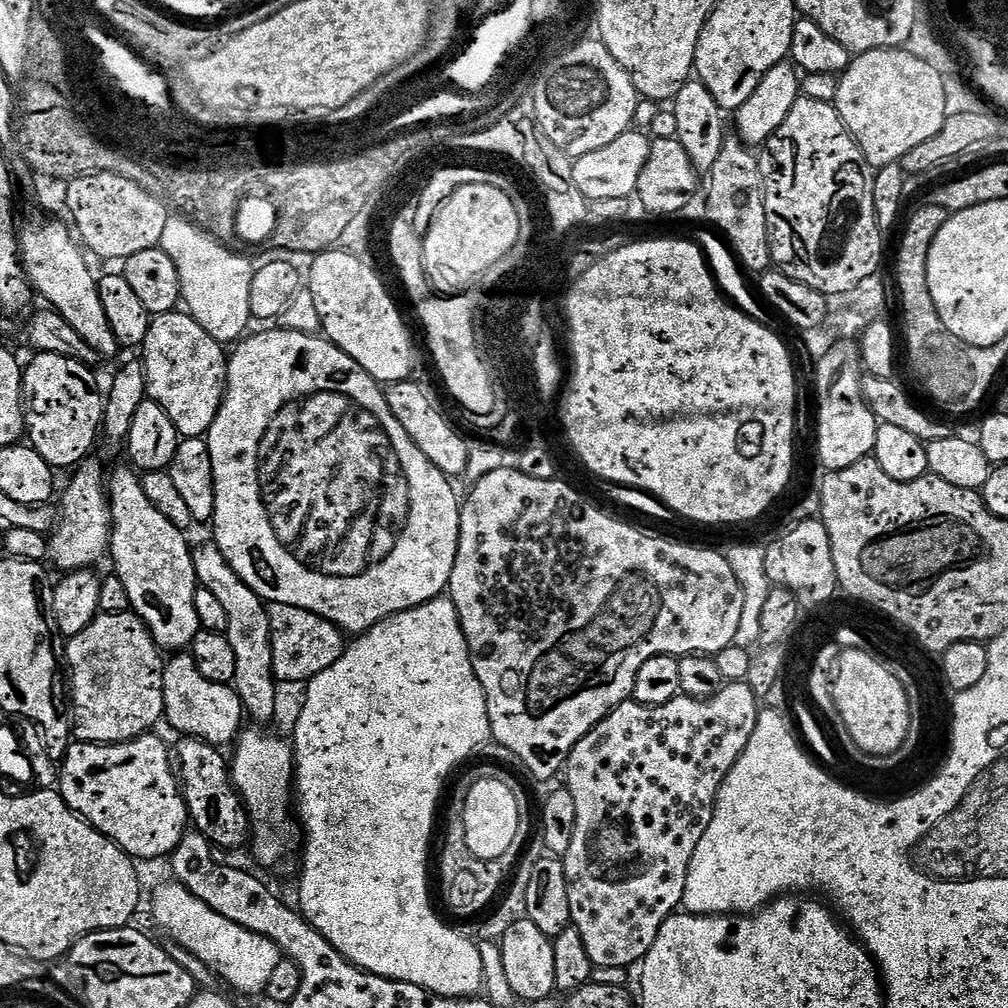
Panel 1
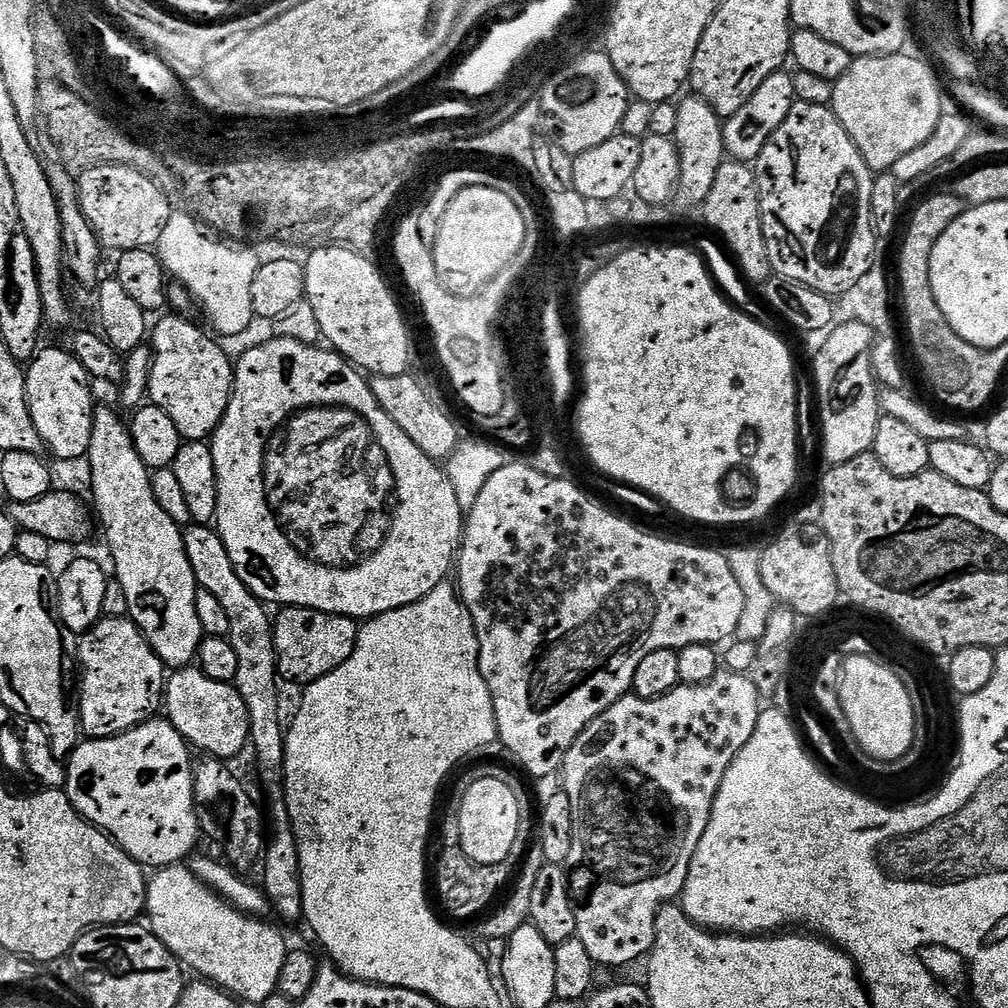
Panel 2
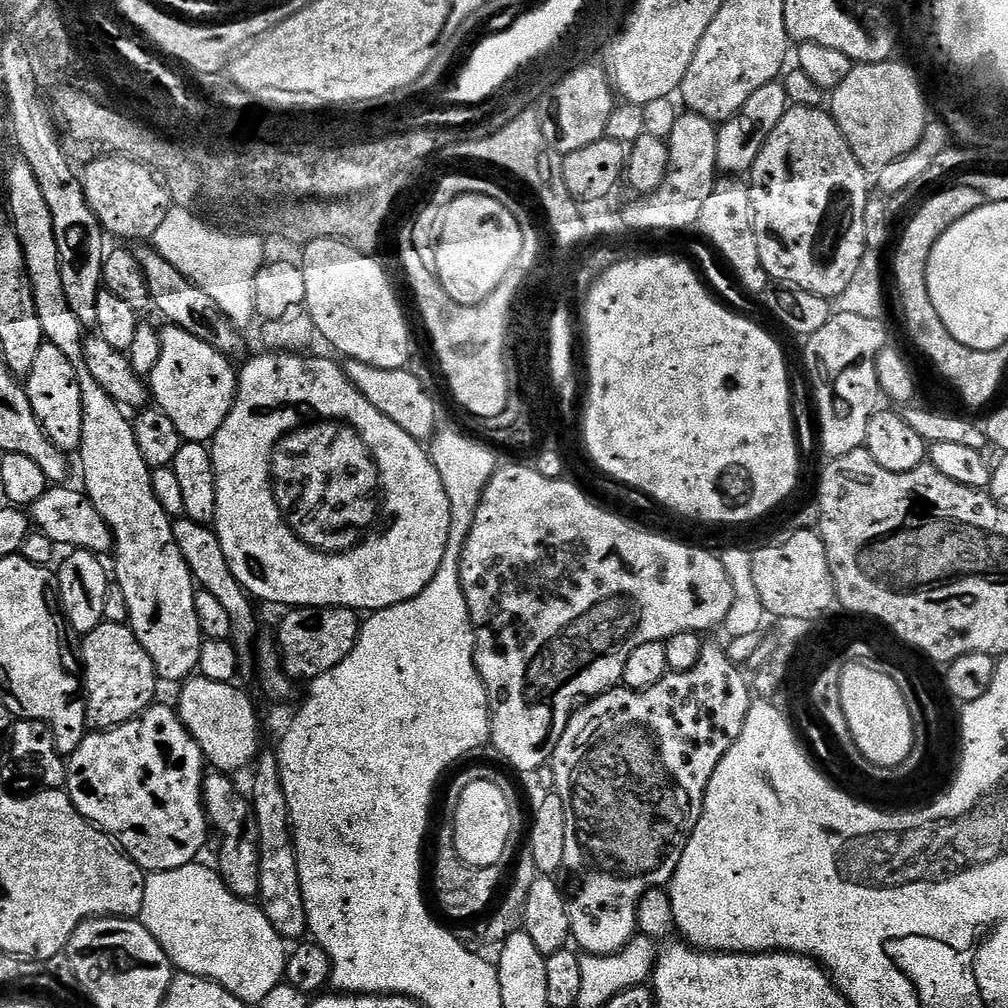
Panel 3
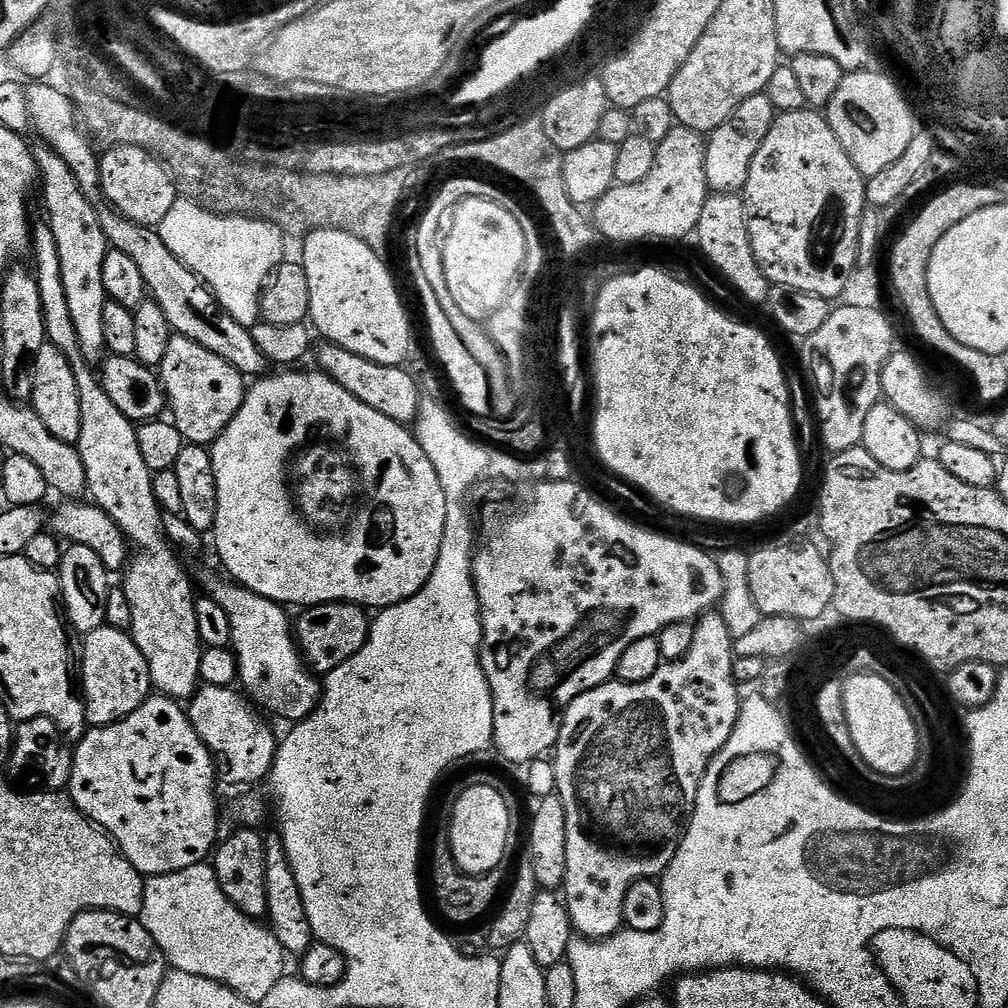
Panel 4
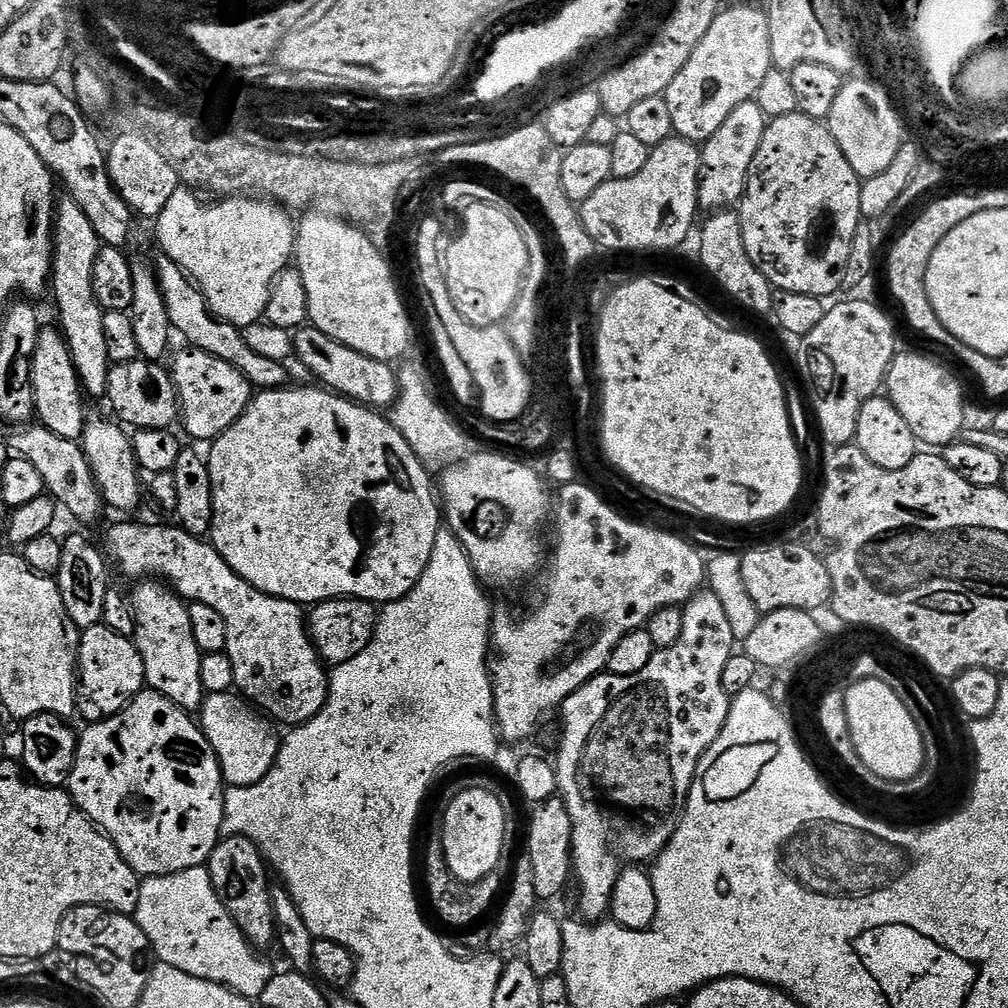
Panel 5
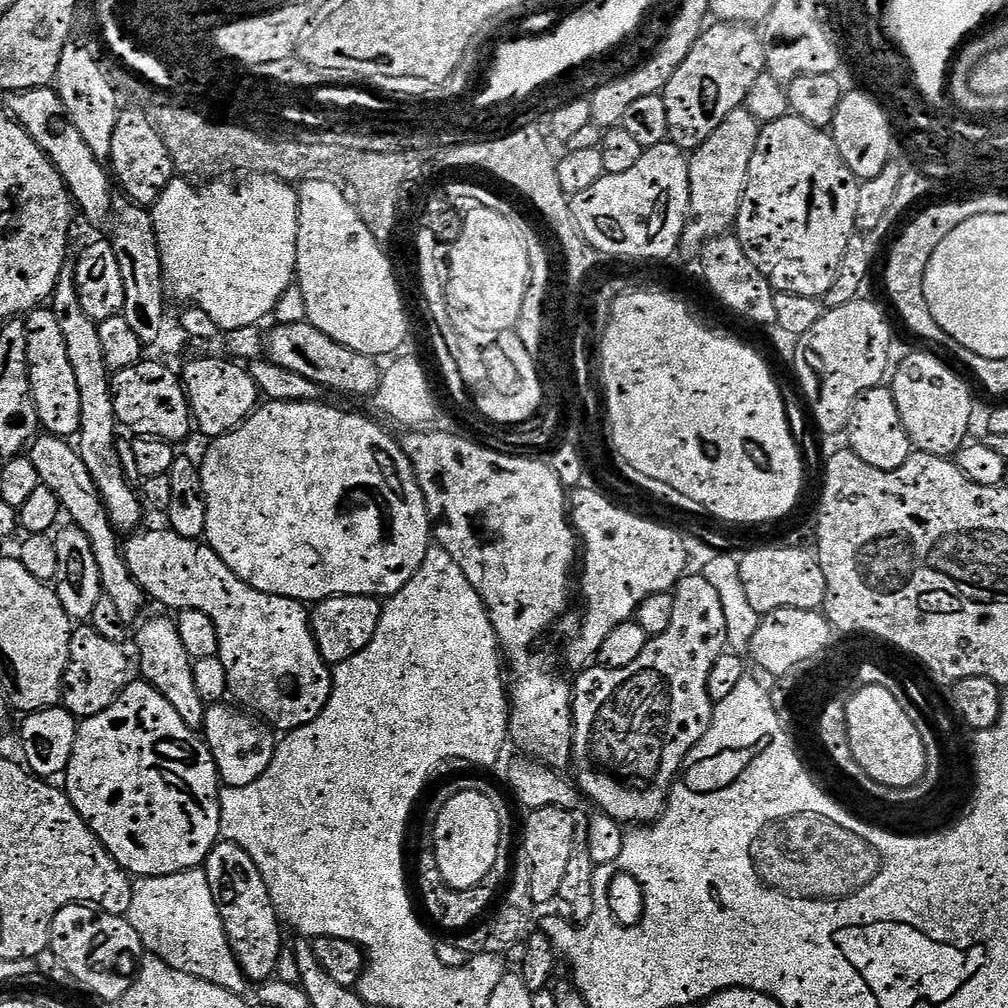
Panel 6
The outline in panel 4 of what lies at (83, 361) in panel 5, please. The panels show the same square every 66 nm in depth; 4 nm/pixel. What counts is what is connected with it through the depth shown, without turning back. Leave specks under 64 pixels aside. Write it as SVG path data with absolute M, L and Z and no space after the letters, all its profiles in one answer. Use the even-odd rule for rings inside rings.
M40 142L37 145L31 149L32 158L36 163L39 187L44 187L44 212L48 215L46 223L54 234L70 319L74 322L82 354L90 365L96 366L106 356L102 306L108 303L109 298L102 286L102 262L110 245L100 225L101 213L96 212L92 206L93 201L84 193L82 186L78 186L78 180L74 178L70 166L66 166L60 155L47 144Z

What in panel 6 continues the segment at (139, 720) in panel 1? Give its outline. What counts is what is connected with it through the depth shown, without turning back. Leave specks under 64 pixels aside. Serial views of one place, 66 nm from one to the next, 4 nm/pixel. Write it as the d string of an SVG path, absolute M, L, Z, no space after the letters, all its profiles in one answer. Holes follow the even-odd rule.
M91 626L77 627L72 633L68 669L64 675L63 707L77 718L87 718L94 714L102 714L122 694L130 683L128 671L133 671L134 664L128 661L124 653L125 645L119 640L111 640Z

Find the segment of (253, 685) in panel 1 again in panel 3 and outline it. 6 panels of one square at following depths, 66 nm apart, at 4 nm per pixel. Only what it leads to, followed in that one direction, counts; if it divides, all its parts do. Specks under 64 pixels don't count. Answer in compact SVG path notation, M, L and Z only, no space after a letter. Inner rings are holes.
M176 518L172 522L172 533L178 542L178 550L182 550L182 558L186 558L186 566L192 572L193 581L222 602L223 609L230 616L231 642L236 647L237 655L247 658L252 652L252 647L254 647L253 652L257 647L255 608L257 605L253 597L249 596L246 589L238 582L238 578L234 578L234 574L228 569L226 554L222 554L222 546L215 531L207 524L199 524L187 518ZM261 751L254 761L256 773L252 776L250 803L258 830L258 903L270 926L278 930L285 942L296 942L308 932L306 902L302 898L302 878L298 878L298 858L292 841L292 819L282 790L280 758L275 751Z

